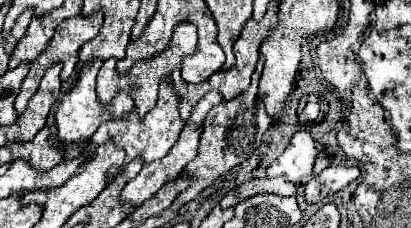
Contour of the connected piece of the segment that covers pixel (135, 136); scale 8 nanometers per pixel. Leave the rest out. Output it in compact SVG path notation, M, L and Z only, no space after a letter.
M163 78L157 106L153 110L149 110L145 114L145 118L139 118L137 110L133 110L125 120L103 122L99 126L99 130L91 136L91 144L99 146L99 144L105 144L107 140L115 140L115 144L119 144L119 148L125 148L127 162L131 162L133 158L143 158L145 162L163 158L171 150L171 146L177 142L177 138L179 138L179 134L183 130L183 124L185 124L179 118L179 108L177 108L179 96L175 96L175 94L177 92L173 90L173 82L169 78Z

